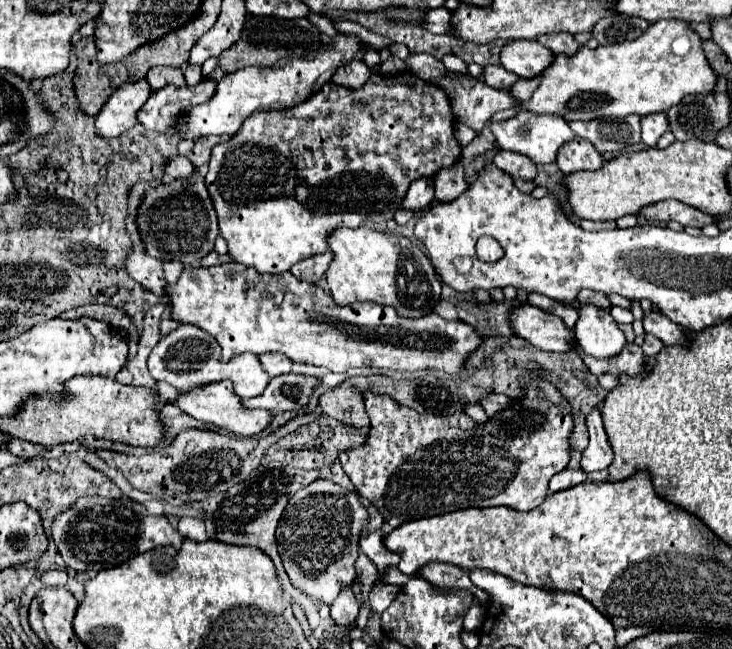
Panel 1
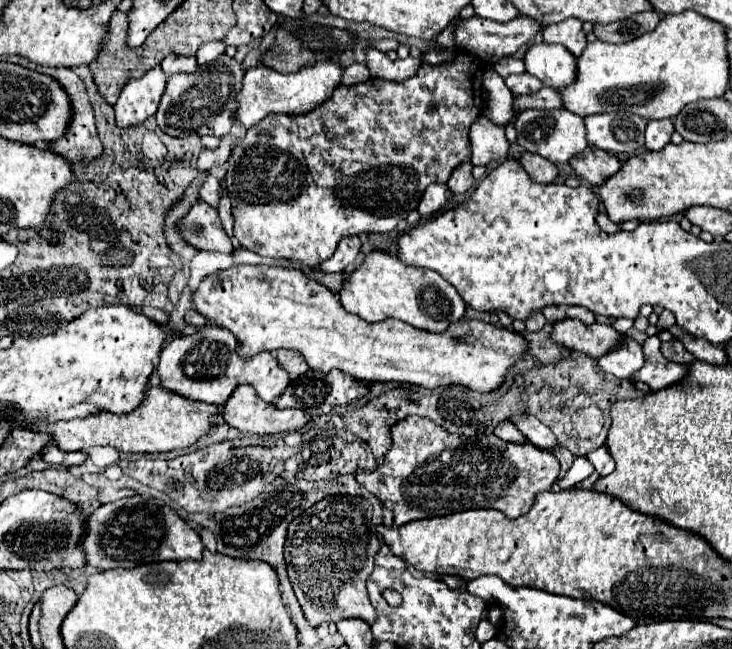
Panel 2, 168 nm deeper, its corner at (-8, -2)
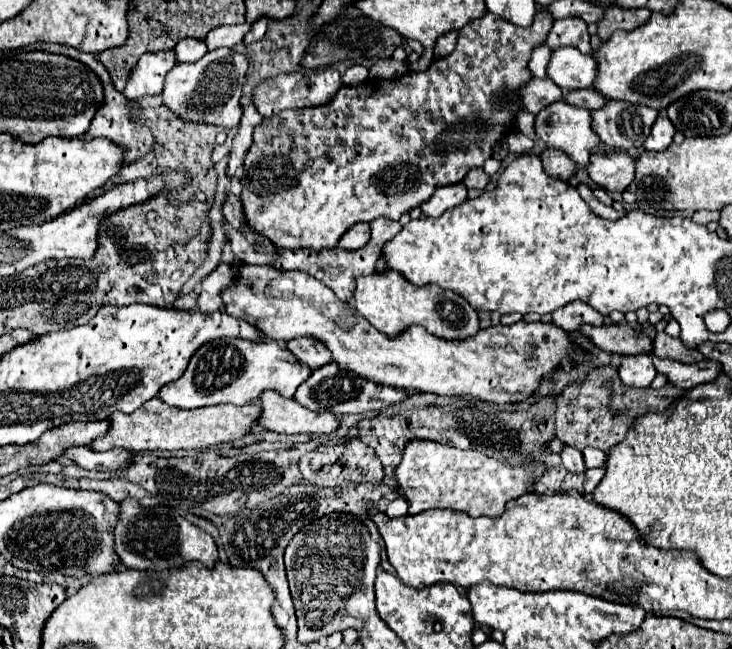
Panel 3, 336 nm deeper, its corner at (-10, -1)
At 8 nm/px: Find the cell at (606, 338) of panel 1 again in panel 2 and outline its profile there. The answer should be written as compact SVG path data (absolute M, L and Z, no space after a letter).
M631 339L629 343L625 343L625 347L621 347L621 351L613 351L613 355L603 355L597 361L603 371L615 375L617 379L631 381L631 377L645 365L645 355L641 345Z

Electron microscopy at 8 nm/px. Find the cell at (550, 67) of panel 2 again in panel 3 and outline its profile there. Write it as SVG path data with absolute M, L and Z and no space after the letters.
M561 46L551 52L551 60L547 66L547 76L561 90L579 90L593 84L597 74L597 64L593 56L579 54L579 50Z

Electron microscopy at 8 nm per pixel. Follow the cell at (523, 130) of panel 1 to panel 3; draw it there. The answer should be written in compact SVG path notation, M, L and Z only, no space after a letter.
M561 100L555 102L555 104L545 106L535 116L535 126L533 128L535 128L535 134L537 134L539 140L543 140L553 150L565 152L579 166L587 164L587 160L591 156L591 150L599 144L599 136L591 130L591 112L585 110L585 108L565 104Z

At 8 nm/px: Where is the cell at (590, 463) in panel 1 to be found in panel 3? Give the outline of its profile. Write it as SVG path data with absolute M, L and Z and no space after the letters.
M605 466L589 468L589 470L585 472L585 492L583 492L585 496L591 496L591 492L595 490L595 486L601 482L603 474L605 474Z

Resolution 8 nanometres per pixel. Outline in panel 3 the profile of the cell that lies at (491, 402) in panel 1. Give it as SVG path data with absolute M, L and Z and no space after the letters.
M563 446L563 450L561 450L559 456L561 456L563 466L565 466L571 474L575 474L575 472L585 472L585 470L587 470L585 464L583 464L583 456L581 456L579 450L575 450L575 448L571 448L571 446Z

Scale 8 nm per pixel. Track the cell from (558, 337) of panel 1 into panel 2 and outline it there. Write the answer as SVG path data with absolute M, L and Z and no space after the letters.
M563 319L553 325L553 341L565 345L575 353L585 353L591 357L603 357L623 345L623 333L615 331L611 325L583 325L577 319Z

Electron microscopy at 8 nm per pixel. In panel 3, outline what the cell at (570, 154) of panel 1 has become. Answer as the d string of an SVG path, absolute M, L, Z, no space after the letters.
M595 152L585 170L599 188L607 192L625 192L635 178L635 160L625 152Z

